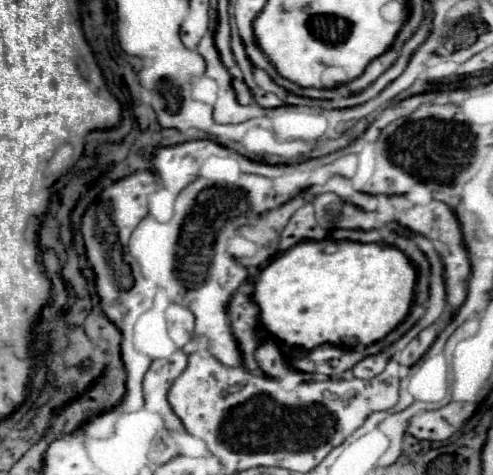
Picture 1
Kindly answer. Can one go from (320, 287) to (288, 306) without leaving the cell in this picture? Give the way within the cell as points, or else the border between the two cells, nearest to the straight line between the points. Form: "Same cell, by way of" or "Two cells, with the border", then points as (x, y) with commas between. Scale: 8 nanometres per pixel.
Same cell, by way of (305, 295)

